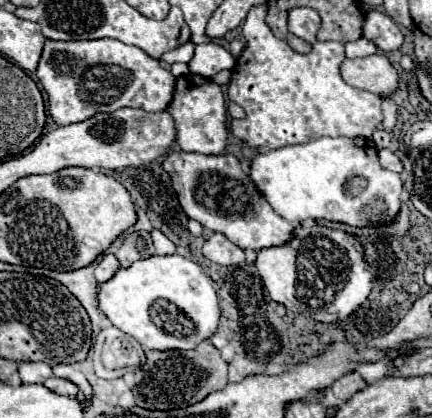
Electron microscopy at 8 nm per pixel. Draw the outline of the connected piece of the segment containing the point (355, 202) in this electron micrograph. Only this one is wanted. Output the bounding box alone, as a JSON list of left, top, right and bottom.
[250,137,400,227]

